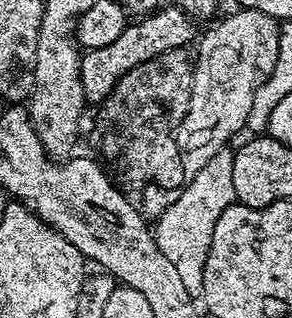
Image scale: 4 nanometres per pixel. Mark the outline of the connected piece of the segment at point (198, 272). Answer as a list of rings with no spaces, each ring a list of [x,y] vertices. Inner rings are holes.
[[[226,147],[199,171],[183,188],[179,199],[163,211],[160,218],[155,221],[155,236],[159,251],[175,263],[175,271],[187,287],[187,291],[194,295],[200,294],[203,287],[203,267],[207,263],[207,251],[211,247],[211,239],[215,235],[215,223],[227,207],[237,201],[235,195],[235,179],[231,179],[233,170],[232,148]]]

